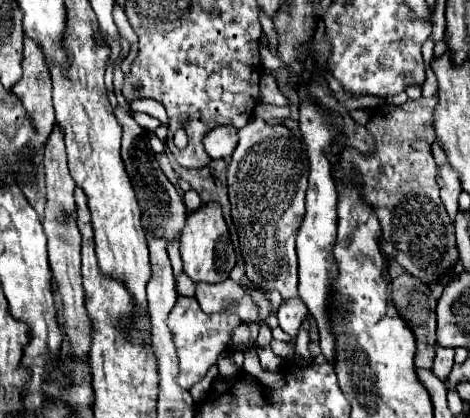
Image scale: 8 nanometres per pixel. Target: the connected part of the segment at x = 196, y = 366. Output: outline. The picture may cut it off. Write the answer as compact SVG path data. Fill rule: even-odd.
M181 297L177 301L177 305L169 315L169 329L173 333L173 343L179 357L179 377L177 377L179 387L189 391L195 383L199 383L205 377L209 367L215 363L215 359L211 357L217 357L225 349L225 343L229 341L231 331L237 325L239 325L239 319L235 319L235 315L231 313L215 313L215 315L203 313L199 303L193 297ZM183 357L191 357L191 359L183 363Z

